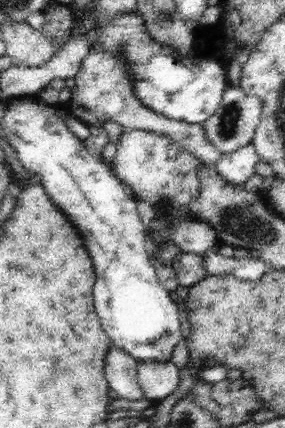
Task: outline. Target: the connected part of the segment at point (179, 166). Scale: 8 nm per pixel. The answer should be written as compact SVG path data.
M124 127L116 143L116 157L110 165L113 173L131 189L136 200L144 200L154 207L166 199L176 205L195 205L199 195L197 172L204 162L166 135L150 131Z

